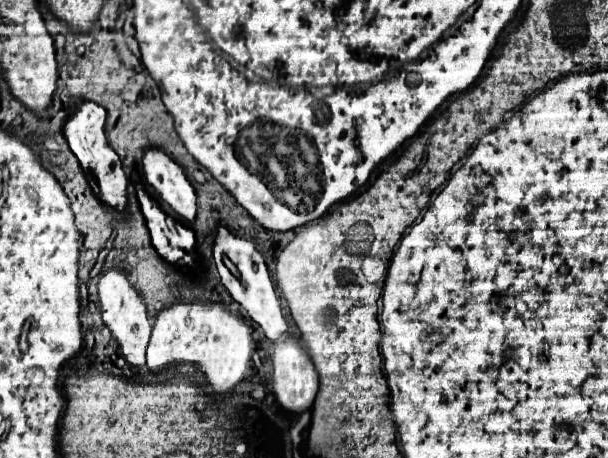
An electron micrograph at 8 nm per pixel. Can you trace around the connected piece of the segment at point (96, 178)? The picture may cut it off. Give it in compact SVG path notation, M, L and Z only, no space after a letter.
M81 102L77 106L77 110L71 114L71 118L67 120L65 124L65 138L69 142L69 148L73 150L73 154L77 156L87 180L89 180L89 186L93 188L93 194L105 204L109 206L111 210L117 210L117 212L127 212L127 206L129 206L129 198L127 198L127 176L123 172L123 166L121 166L121 160L119 156L113 152L113 148L107 144L107 138L105 138L105 108L99 106L99 104L93 104L93 102Z

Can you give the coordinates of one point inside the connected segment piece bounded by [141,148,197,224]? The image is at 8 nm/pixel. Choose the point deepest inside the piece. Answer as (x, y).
(168, 182)

